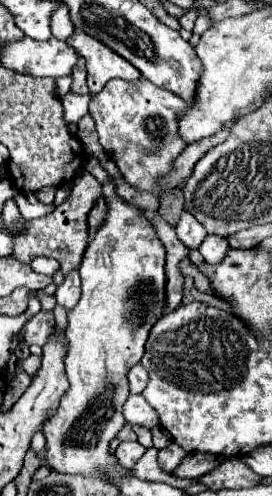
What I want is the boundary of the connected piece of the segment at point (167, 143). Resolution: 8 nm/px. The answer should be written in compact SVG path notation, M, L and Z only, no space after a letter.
M113 78L93 96L89 114L95 120L99 144L135 188L149 190L157 196L165 194L157 188L157 180L171 170L171 162L185 150L185 142L177 132L177 112L181 112L181 108L185 108L183 98L145 78L131 82Z

